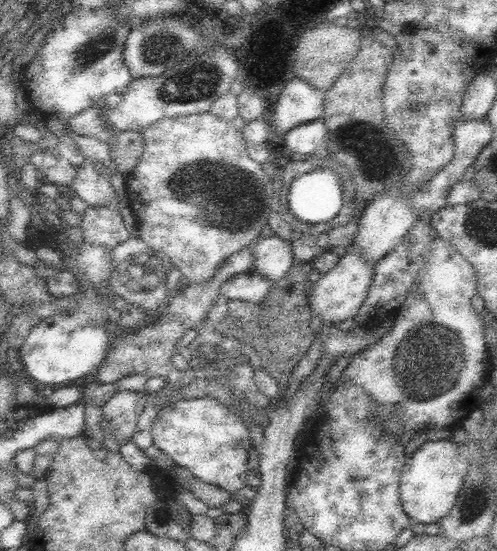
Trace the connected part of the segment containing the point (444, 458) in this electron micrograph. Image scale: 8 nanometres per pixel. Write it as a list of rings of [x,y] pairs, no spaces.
[[[452,438],[426,441],[407,456],[400,473],[399,492],[404,511],[412,522],[436,523],[450,513],[471,467],[467,457],[459,452],[459,447],[460,443]]]

